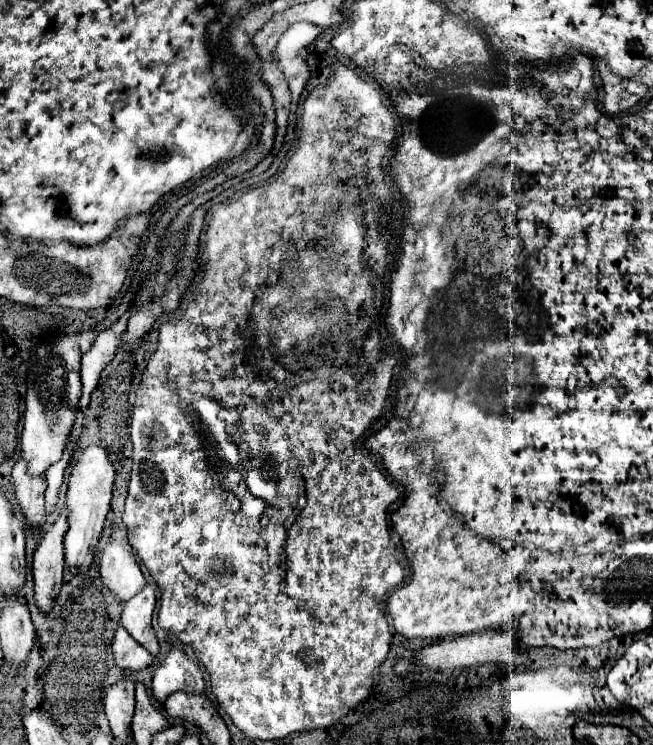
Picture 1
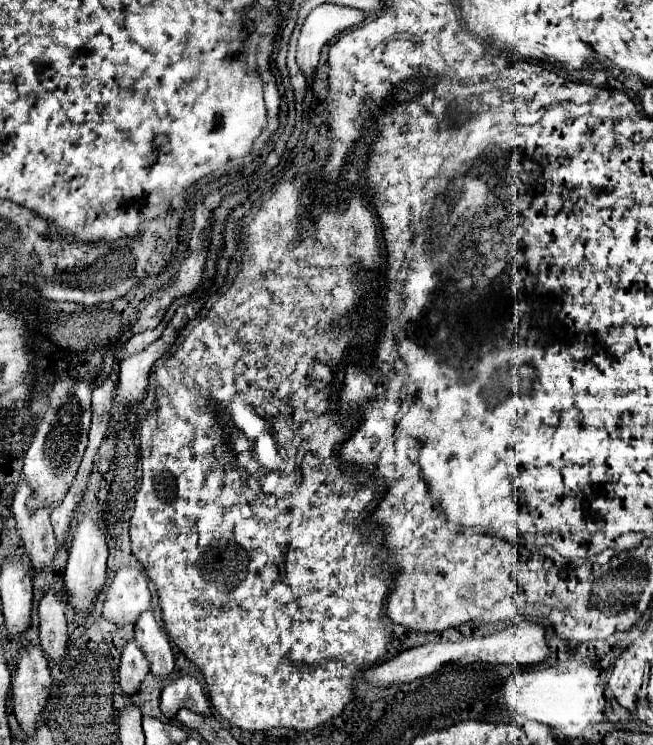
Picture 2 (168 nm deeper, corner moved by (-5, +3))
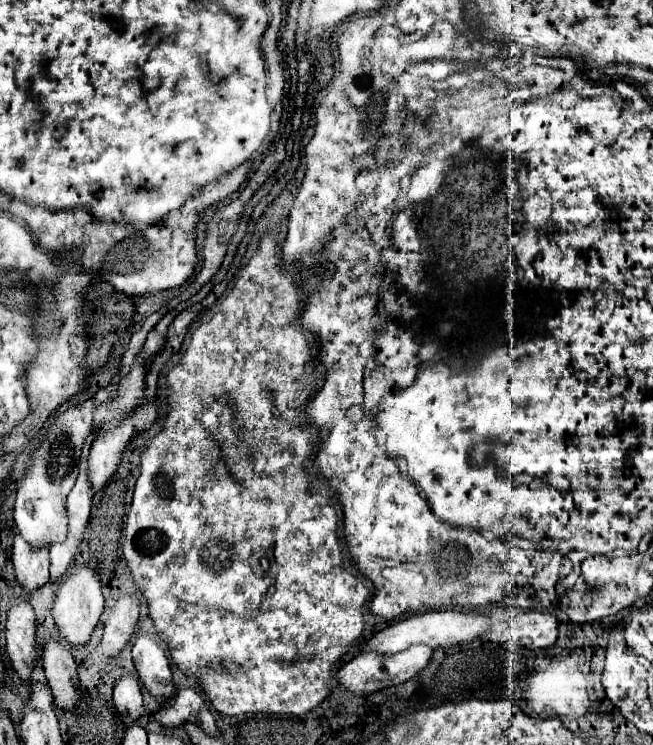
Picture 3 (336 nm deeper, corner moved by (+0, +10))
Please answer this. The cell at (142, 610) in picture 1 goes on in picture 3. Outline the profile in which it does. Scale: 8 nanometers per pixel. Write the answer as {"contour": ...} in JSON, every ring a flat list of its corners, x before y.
{"contour":[[138,633,132,647,132,657,138,669,138,675,144,687,150,691,150,695,162,701,168,701,168,697,176,693,176,687,172,683,170,663,162,641,156,641,148,633]]}

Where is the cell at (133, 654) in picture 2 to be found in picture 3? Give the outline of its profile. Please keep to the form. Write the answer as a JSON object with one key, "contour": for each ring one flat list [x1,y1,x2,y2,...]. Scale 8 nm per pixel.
{"contour":[[132,673,120,677,118,683,114,685,114,707,120,711,126,723,136,721,144,713,140,683]]}

